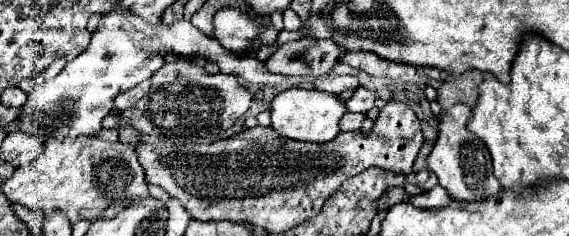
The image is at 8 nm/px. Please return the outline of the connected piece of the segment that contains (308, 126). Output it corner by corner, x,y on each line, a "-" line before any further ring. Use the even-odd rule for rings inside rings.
287,89
275,95
271,103
271,127
289,139
327,143
341,133
341,117
347,113
345,101
339,95
327,95
317,89

